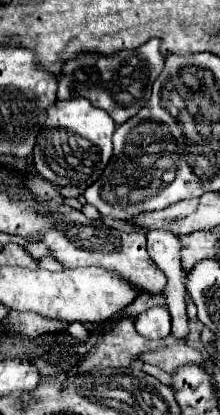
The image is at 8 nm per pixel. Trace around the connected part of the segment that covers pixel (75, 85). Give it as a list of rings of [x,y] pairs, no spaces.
[[[152,38],[140,48],[124,50],[114,56],[98,56],[98,54],[80,54],[78,58],[66,62],[64,74],[58,80],[58,100],[68,98],[88,98],[94,106],[106,110],[110,118],[120,126],[134,114],[138,114],[140,108],[146,106],[150,100],[152,84],[162,72],[164,56],[160,54],[160,40]]]

